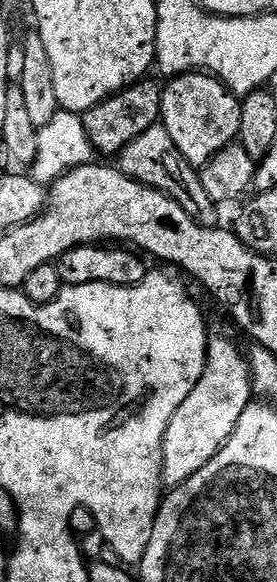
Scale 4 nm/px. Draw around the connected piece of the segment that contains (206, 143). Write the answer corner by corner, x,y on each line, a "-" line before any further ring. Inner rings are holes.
204,71
178,73
168,84
161,95
160,124
189,162
204,167
216,153
238,140
241,101
213,74

